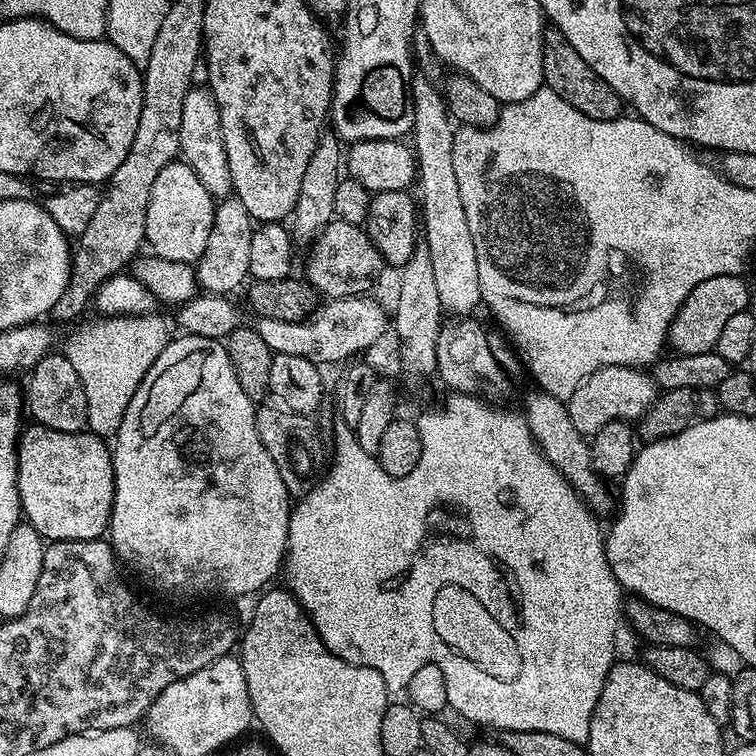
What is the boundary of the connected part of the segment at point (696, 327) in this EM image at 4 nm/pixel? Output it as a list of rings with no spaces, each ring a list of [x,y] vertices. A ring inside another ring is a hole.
[[[718,274],[714,278],[706,278],[706,282],[698,282],[694,290],[680,304],[678,314],[672,320],[668,331],[667,343],[672,344],[679,354],[706,354],[715,349],[726,321],[734,318],[734,314],[745,311],[748,305],[748,284],[743,275]]]

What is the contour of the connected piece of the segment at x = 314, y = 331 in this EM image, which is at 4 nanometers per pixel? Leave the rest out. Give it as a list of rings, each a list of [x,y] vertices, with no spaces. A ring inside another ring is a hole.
[[[365,294],[362,296],[348,296],[346,299],[328,300],[320,307],[317,307],[307,320],[298,322],[259,317],[256,322],[256,329],[262,340],[266,342],[266,346],[274,354],[297,355],[298,357],[306,358],[308,361],[314,361],[318,366],[340,362],[344,359],[344,361],[347,361],[352,358],[350,356],[374,345],[385,334],[386,330],[388,332],[390,324],[388,312],[386,316],[385,310],[370,297]]]

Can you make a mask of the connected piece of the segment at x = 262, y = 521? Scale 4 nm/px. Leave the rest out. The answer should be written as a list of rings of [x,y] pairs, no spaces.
[[[187,334],[178,336],[180,337],[177,340],[176,337],[169,339],[166,350],[158,354],[158,362],[154,362],[146,378],[142,378],[134,398],[130,398],[130,406],[126,406],[122,426],[114,437],[112,465],[116,493],[112,503],[110,543],[121,565],[129,564],[138,575],[145,576],[158,591],[165,592],[168,596],[192,596],[195,592],[213,592],[216,596],[248,596],[251,592],[259,593],[271,585],[268,583],[279,572],[281,575],[288,550],[288,523],[292,517],[293,505],[290,503],[286,483],[279,476],[278,466],[259,440],[258,430],[255,428],[257,405],[242,390],[242,386],[238,386],[227,347],[220,340]]]

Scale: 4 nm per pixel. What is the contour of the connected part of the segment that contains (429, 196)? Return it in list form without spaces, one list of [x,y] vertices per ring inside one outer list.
[[[420,74],[413,75],[410,95],[414,102],[414,122],[410,133],[410,144],[416,154],[416,179],[418,192],[418,212],[422,217],[422,239],[430,250],[431,265],[434,266],[435,285],[438,298],[445,313],[456,318],[468,318],[477,307],[481,307],[480,279],[478,278],[478,254],[474,254],[474,234],[466,223],[466,210],[462,210],[462,196],[458,190],[458,178],[454,175],[454,121],[448,115],[448,105],[444,103],[444,93]]]

